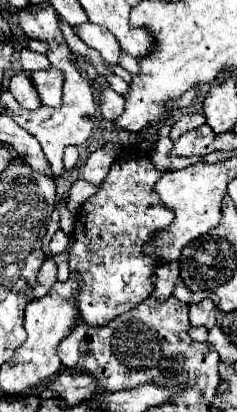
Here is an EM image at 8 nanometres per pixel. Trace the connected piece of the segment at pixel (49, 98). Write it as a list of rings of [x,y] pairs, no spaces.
[[[59,69],[51,71],[33,71],[31,73],[33,87],[41,99],[41,105],[55,107],[61,103],[61,87],[63,87],[63,75]]]

